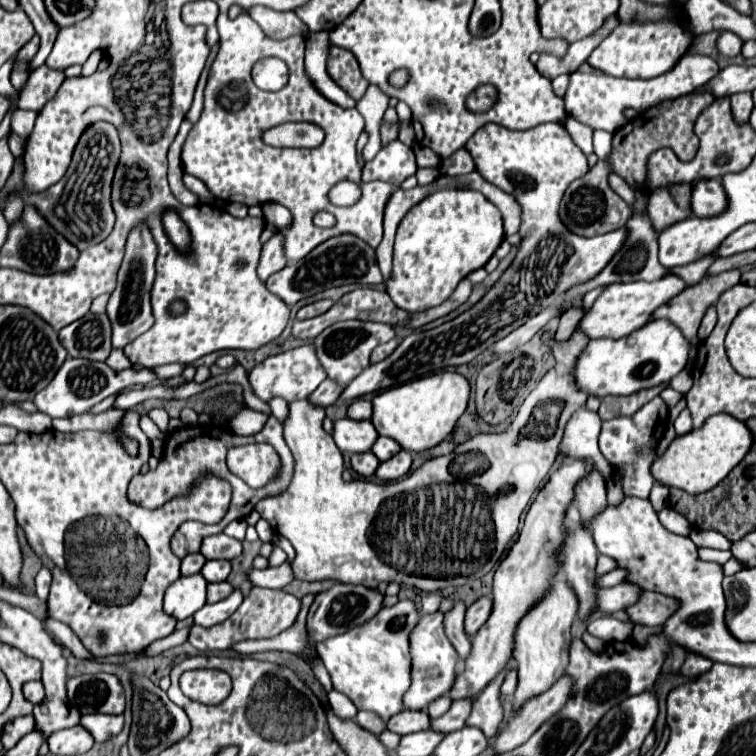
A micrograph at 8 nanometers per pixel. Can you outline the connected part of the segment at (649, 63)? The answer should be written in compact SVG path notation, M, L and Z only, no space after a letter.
M676 19L620 23L592 51L592 55L588 57L588 63L612 77L630 77L630 79L658 77L676 65L680 55L686 51L690 37L692 37L692 33L686 31L684 27L680 29L680 23Z

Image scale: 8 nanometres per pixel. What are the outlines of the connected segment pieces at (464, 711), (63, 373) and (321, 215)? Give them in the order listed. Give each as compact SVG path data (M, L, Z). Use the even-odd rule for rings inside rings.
M468 697L468 699L456 699L450 707L448 713L444 713L442 717L434 719L432 721L432 729L434 731L444 731L444 733L450 733L450 731L456 731L460 727L466 725L466 719L470 715L470 709L472 709L472 703L474 703L474 697Z
M66 359L64 365L58 369L54 379L44 387L44 391L38 391L34 395L34 405L40 413L50 415L52 419L56 417L74 417L90 411L96 403L106 399L108 395L114 395L122 389L128 389L132 385L146 385L154 381L154 375L150 371L134 371L134 369L124 369L124 371L114 371L106 363L90 361L90 359Z
M318 211L316 215L314 215L314 225L316 227L322 228L330 228L334 223L336 223L336 219L334 219L334 215L332 213L328 213L328 211Z

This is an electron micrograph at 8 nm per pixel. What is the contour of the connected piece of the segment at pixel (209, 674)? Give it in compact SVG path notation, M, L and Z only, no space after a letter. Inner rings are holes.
M196 669L186 671L180 677L180 689L186 697L194 701L216 705L230 695L232 681L228 673L216 669Z

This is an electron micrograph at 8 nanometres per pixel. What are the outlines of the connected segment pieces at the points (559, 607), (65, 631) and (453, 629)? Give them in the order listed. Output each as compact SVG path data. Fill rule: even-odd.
M556 577L548 597L544 597L542 603L536 605L520 621L518 631L516 631L516 643L514 643L516 647L514 659L518 661L518 689L514 691L512 711L516 711L516 707L520 707L524 699L532 699L548 691L548 687L552 687L552 683L556 683L556 679L560 679L566 673L568 647L572 643L570 625L576 619L576 613L578 613L576 595L570 591L564 577Z
M48 617L48 619L44 621L44 627L46 627L46 631L50 631L66 649L70 649L74 657L78 657L78 659L90 659L90 657L92 657L92 655L84 649L84 645L80 643L80 639L72 633L72 629L70 629L68 625L64 625L64 623Z
M454 599L454 609L446 613L446 621L444 621L446 635L450 643L456 647L460 659L466 659L472 651L472 641L464 631L464 613L466 613L466 605L460 599Z

